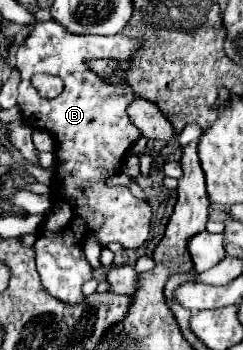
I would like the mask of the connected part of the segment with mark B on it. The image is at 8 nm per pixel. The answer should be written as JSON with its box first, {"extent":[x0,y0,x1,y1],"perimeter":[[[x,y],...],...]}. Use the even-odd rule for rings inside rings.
{"extent":[17,20,151,302],"perimeter":[[[33,20],[33,30],[17,50],[17,68],[21,72],[19,84],[19,110],[23,122],[31,128],[47,130],[57,140],[57,162],[51,184],[53,206],[45,212],[39,226],[35,254],[37,266],[49,294],[63,302],[81,302],[83,282],[91,280],[91,264],[85,258],[83,242],[87,234],[95,234],[105,248],[107,242],[121,242],[125,248],[137,250],[149,240],[151,206],[131,194],[127,186],[105,186],[105,180],[121,174],[129,148],[143,136],[131,124],[127,114],[129,104],[135,100],[125,72],[131,68],[131,56],[143,46],[141,38],[133,36],[77,36],[63,34],[57,22]],[[95,58],[109,58],[117,62],[115,74],[101,78],[85,62]],[[35,72],[49,72],[65,82],[63,94],[55,100],[43,100],[31,86]]]}

